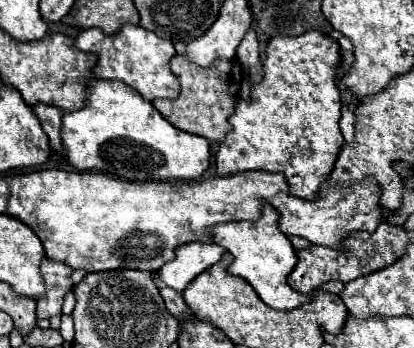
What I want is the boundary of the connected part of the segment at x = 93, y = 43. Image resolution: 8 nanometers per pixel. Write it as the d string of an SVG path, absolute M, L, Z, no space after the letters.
M124 25L116 35L104 35L100 29L86 29L78 35L76 47L84 53L98 53L98 65L94 67L98 79L124 81L146 101L176 99L180 93L180 83L170 69L170 59L176 55L174 45L140 25Z

